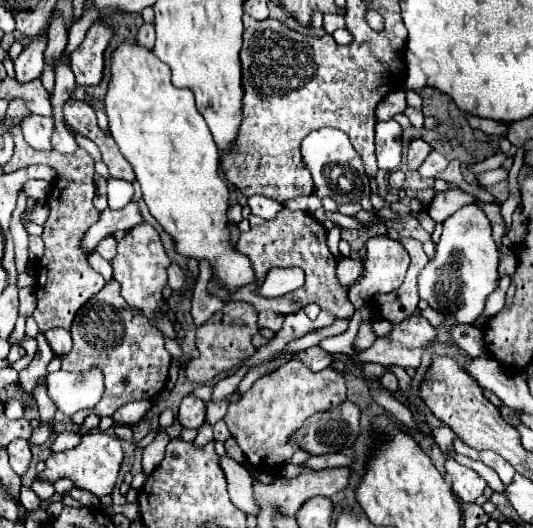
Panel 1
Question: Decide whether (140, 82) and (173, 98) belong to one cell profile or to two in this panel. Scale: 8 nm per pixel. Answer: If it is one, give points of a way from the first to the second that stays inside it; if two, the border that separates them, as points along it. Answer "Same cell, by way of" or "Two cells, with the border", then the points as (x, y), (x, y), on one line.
Same cell, by way of (156, 89)

